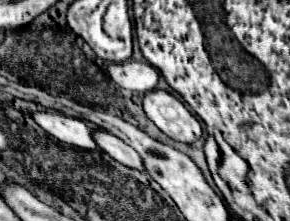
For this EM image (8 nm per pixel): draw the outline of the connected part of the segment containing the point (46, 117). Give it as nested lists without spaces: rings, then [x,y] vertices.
[[[32,112],[32,120],[40,124],[44,132],[64,144],[84,150],[100,150],[90,136],[90,124],[80,118],[70,118],[60,112]]]

